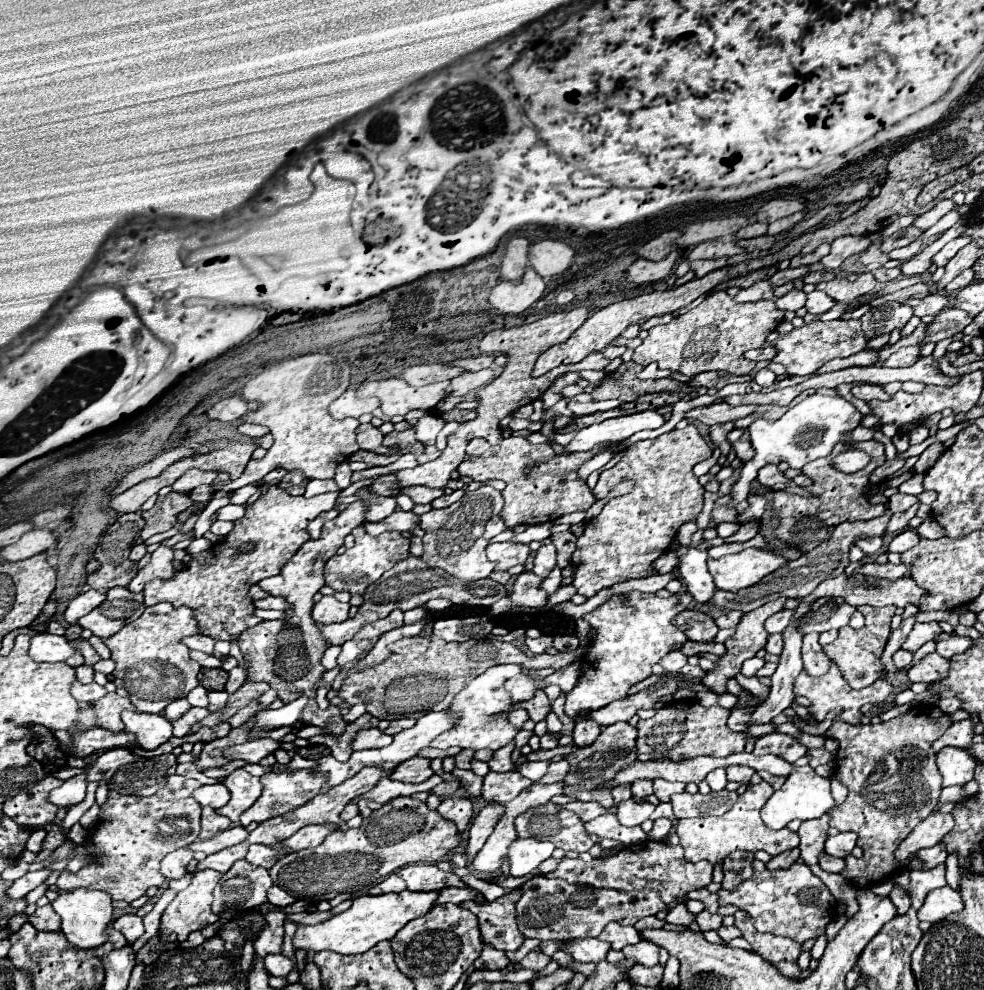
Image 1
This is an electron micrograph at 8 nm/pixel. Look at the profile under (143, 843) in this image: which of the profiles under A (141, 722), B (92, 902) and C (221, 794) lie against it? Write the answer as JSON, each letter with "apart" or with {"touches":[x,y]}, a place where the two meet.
{"A":"apart","B":{"touches":[92,888]},"C":{"touches":[195,799]}}

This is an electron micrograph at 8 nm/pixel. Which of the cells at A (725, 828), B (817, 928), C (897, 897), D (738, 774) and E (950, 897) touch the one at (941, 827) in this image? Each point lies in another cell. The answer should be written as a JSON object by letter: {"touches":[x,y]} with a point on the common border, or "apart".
{"A":"apart","B":"apart","C":"apart","D":"apart","E":"apart"}

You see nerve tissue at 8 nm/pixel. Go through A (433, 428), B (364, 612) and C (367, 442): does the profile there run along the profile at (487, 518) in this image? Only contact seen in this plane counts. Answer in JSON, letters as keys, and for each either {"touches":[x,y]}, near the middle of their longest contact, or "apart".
{"A":"apart","B":{"touches":[451,574]},"C":"apart"}

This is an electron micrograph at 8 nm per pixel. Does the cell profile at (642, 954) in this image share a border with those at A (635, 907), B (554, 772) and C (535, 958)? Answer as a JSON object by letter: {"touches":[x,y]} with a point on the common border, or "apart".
{"A":"apart","B":"apart","C":"apart"}

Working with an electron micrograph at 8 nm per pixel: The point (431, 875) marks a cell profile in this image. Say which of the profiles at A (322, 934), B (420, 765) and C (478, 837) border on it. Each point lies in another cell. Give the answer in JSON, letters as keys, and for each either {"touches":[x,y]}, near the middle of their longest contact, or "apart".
{"A":{"touches":[422,890]},"B":"apart","C":"apart"}

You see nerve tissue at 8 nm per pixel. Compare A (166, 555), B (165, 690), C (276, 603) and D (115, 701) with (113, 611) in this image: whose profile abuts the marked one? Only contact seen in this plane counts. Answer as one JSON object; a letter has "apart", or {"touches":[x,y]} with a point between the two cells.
{"A":{"touches":[133,591]},"B":{"touches":[125,624]},"C":"apart","D":"apart"}

